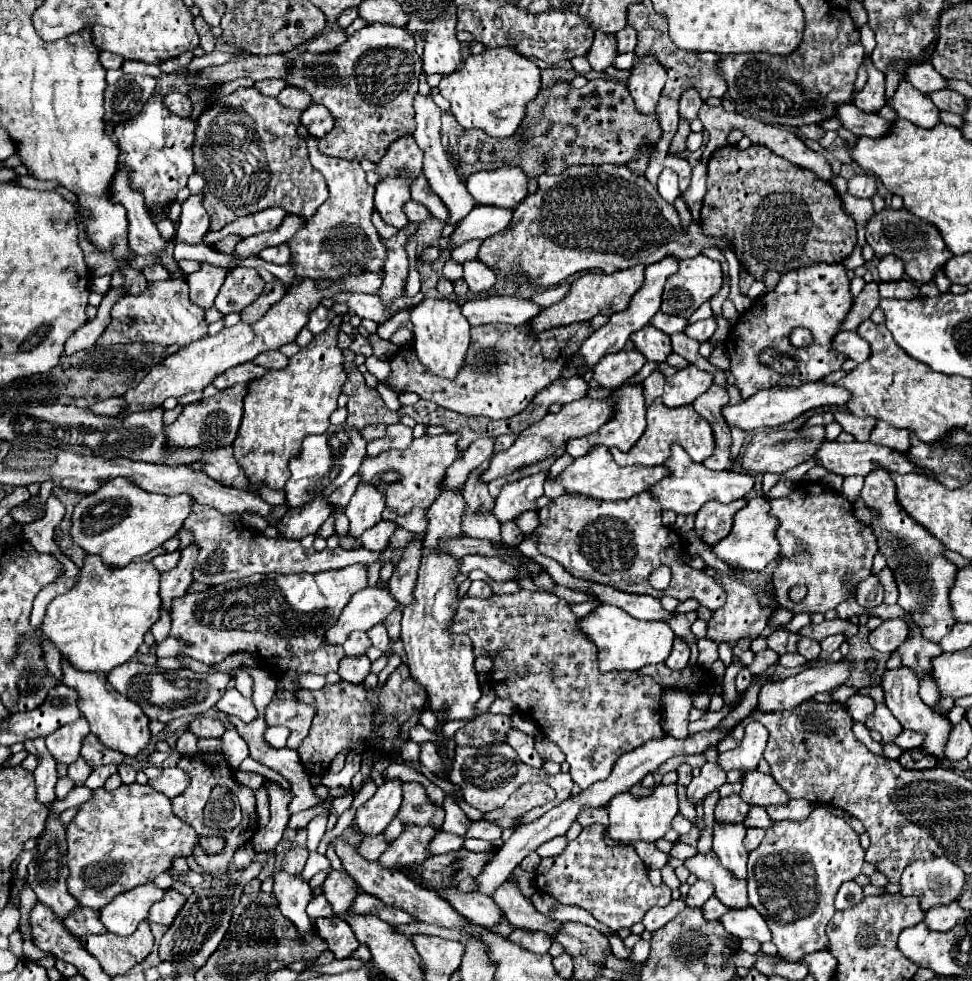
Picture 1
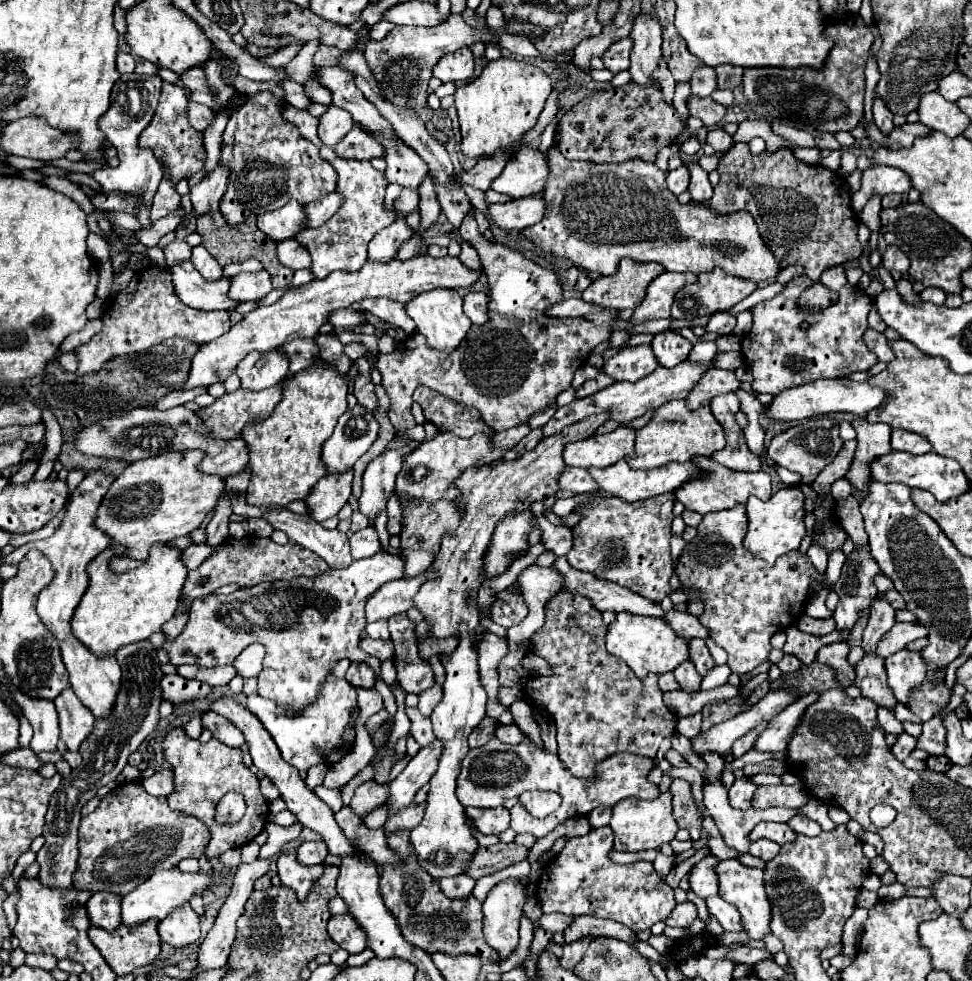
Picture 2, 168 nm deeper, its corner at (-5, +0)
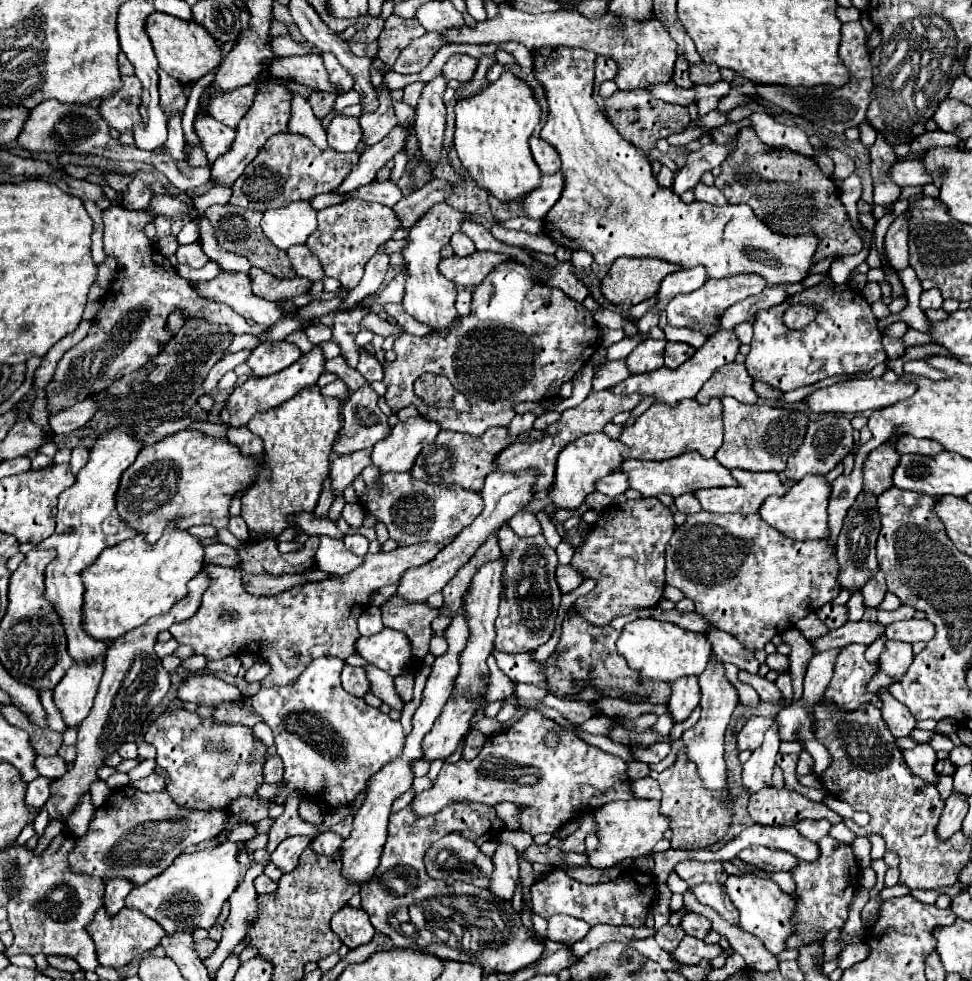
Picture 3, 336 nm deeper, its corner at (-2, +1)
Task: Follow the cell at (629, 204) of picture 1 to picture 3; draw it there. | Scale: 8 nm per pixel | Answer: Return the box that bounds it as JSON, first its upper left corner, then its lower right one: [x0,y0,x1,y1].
[532,48,818,286]

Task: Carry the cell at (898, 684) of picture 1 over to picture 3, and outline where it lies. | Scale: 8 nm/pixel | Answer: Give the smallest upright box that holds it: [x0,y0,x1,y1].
[880,640,912,678]

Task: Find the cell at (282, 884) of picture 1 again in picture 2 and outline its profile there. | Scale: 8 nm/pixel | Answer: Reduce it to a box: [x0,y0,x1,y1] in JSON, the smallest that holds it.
[277,851,323,899]

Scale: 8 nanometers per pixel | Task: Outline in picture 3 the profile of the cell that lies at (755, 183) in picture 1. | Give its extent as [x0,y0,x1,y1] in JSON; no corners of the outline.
[714,128,862,262]

